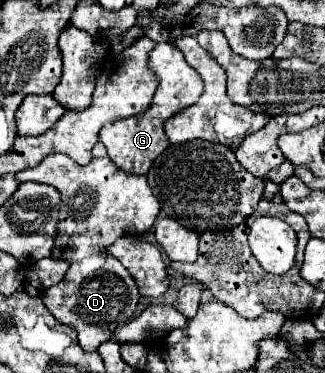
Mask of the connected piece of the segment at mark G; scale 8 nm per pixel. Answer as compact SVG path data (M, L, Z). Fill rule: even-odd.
M158 43L154 47L154 51L150 53L150 69L160 79L160 85L154 93L150 107L140 115L120 119L116 123L102 127L100 131L100 141L104 143L112 163L120 167L120 171L136 173L136 175L146 175L148 169L152 167L152 161L170 145L164 133L164 121L174 117L178 111L194 105L204 89L202 77L186 63L182 51L172 43Z

